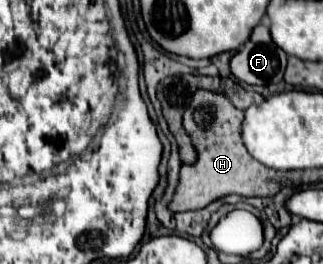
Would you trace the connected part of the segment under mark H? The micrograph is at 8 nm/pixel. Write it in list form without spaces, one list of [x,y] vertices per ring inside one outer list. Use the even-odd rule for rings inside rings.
[[[201,90],[199,100],[201,102],[189,104],[191,108],[187,108],[185,116],[183,116],[183,126],[191,134],[193,146],[195,146],[199,158],[193,166],[181,168],[181,180],[179,180],[179,186],[177,186],[177,196],[169,204],[169,208],[173,212],[199,210],[199,208],[205,208],[207,204],[211,204],[211,202],[215,202],[223,196],[229,196],[229,194],[239,194],[243,198],[275,196],[283,186],[291,184],[289,174],[275,172],[275,170],[269,170],[267,166],[261,166],[261,162],[251,158],[251,154],[245,150],[245,144],[243,144],[243,138],[241,138],[241,118],[243,118],[241,110],[231,108],[229,100],[225,96],[213,94],[209,90]],[[199,104],[215,108],[211,128],[201,128],[201,126],[195,124],[193,110]]]

